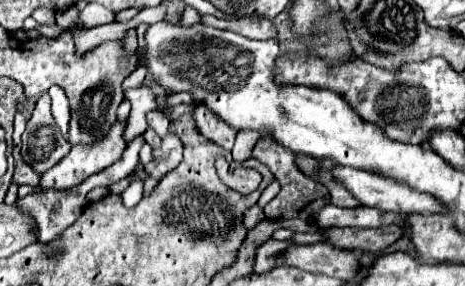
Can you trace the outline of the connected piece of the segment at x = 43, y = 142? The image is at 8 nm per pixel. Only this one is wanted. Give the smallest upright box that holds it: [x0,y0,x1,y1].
[21,93,69,173]

